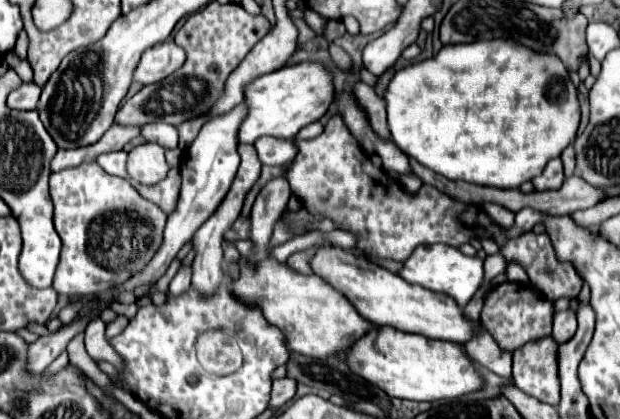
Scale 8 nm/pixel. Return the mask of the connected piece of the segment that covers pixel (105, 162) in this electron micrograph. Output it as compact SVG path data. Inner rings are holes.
M115 151L115 153L101 153L101 155L97 155L95 163L99 163L111 175L119 175L119 177L129 179L127 173L125 173L125 159L127 159L125 151Z

